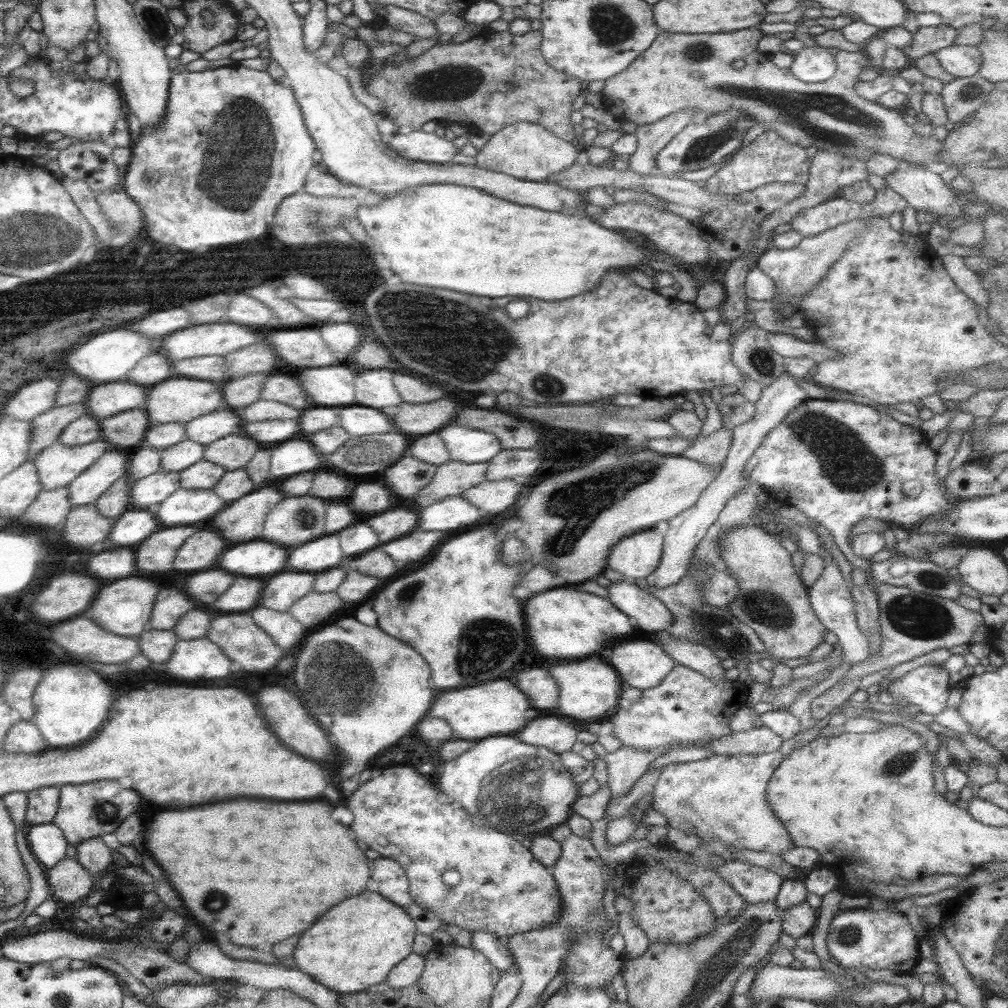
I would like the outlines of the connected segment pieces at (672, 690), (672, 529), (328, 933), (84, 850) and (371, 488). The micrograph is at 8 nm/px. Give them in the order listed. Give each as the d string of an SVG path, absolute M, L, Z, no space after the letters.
M675 665L659 685L641 691L641 696L627 708L616 707L606 719L613 728L610 733L619 739L621 746L639 751L659 751L659 754L673 748L700 748L707 741L729 735L729 721L735 711L743 708L747 699L749 681L715 683L685 668Z
M783 371L781 375L775 377L772 382L765 386L764 390L761 390L759 400L754 404L754 414L750 420L743 424L735 426L731 432L731 444L728 449L727 455L723 460L718 474L713 478L711 484L707 485L703 491L700 492L699 498L689 508L679 512L673 518L666 521L668 530L664 535L661 548L661 556L655 570L651 574L647 574L645 580L648 586L655 588L667 588L675 584L684 575L687 570L687 564L689 564L689 556L694 551L695 545L703 539L707 528L713 525L719 511L727 502L727 499L733 497L739 489L743 489L747 485L747 480L741 477L742 470L746 461L751 457L751 454L755 451L755 448L761 444L763 438L779 422L783 421L783 418L793 410L793 408L802 404L808 396L799 386L795 379L789 375L787 371Z
M371 889L363 892L361 896L339 902L329 912L325 912L315 924L311 924L297 940L291 958L295 968L309 975L314 982L322 984L337 994L349 995L362 991L372 984L383 982L387 972L412 952L415 936L416 931L411 917L399 906L388 902L379 894L373 894Z
M100 837L88 838L76 845L74 858L90 875L105 871L112 862L110 848Z
M375 482L375 484L355 486L347 498L347 504L355 512L379 514L379 512L385 512L393 500L394 494L391 494L381 482Z

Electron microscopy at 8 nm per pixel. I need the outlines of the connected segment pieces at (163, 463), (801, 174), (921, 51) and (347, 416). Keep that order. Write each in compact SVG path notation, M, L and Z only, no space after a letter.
M187 438L161 450L160 469L163 472L181 473L203 458L203 445Z
M767 129L747 146L740 147L732 153L725 164L705 180L703 190L709 194L728 194L733 197L769 183L804 184L807 182L810 164L810 158L805 149L785 141L775 131Z
M943 23L939 26L919 27L912 34L910 44L900 50L900 52L912 61L925 54L935 53L937 50L950 46L957 35L958 30Z
M361 406L341 408L338 418L337 426L341 426L348 437L396 432L391 418L377 409L371 410Z

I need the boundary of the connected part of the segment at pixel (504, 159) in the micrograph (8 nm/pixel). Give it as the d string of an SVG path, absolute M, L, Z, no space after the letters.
M519 121L505 125L490 135L475 153L474 166L523 181L543 182L545 178L575 163L577 153L573 144L557 138L539 123Z

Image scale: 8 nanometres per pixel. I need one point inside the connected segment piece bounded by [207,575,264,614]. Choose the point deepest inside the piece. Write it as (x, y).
(244, 593)

